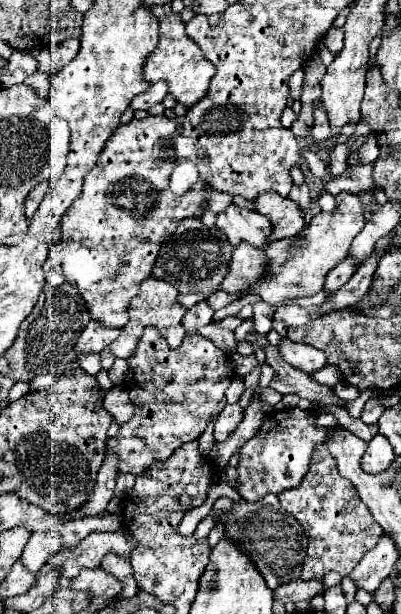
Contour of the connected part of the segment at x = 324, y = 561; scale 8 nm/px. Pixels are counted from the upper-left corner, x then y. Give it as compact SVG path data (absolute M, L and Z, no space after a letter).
M324 443L316 445L310 471L304 475L300 485L282 491L278 499L282 509L286 509L286 513L292 513L308 535L308 549L300 575L304 581L320 579L330 571L336 571L346 577L354 569L356 561L360 561L366 551L378 545L380 537L384 535L380 525L376 525L372 513L368 513L364 501L360 501L354 485L348 479L340 477L336 461L332 459Z

